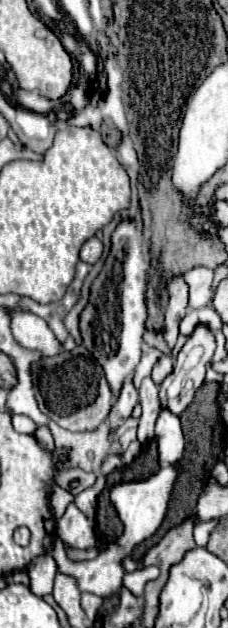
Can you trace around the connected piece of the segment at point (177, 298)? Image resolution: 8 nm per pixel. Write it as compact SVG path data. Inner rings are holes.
M173 277L169 283L169 307L165 311L165 329L163 329L169 351L175 347L179 335L179 321L185 317L185 309L187 309L187 285L183 277Z

